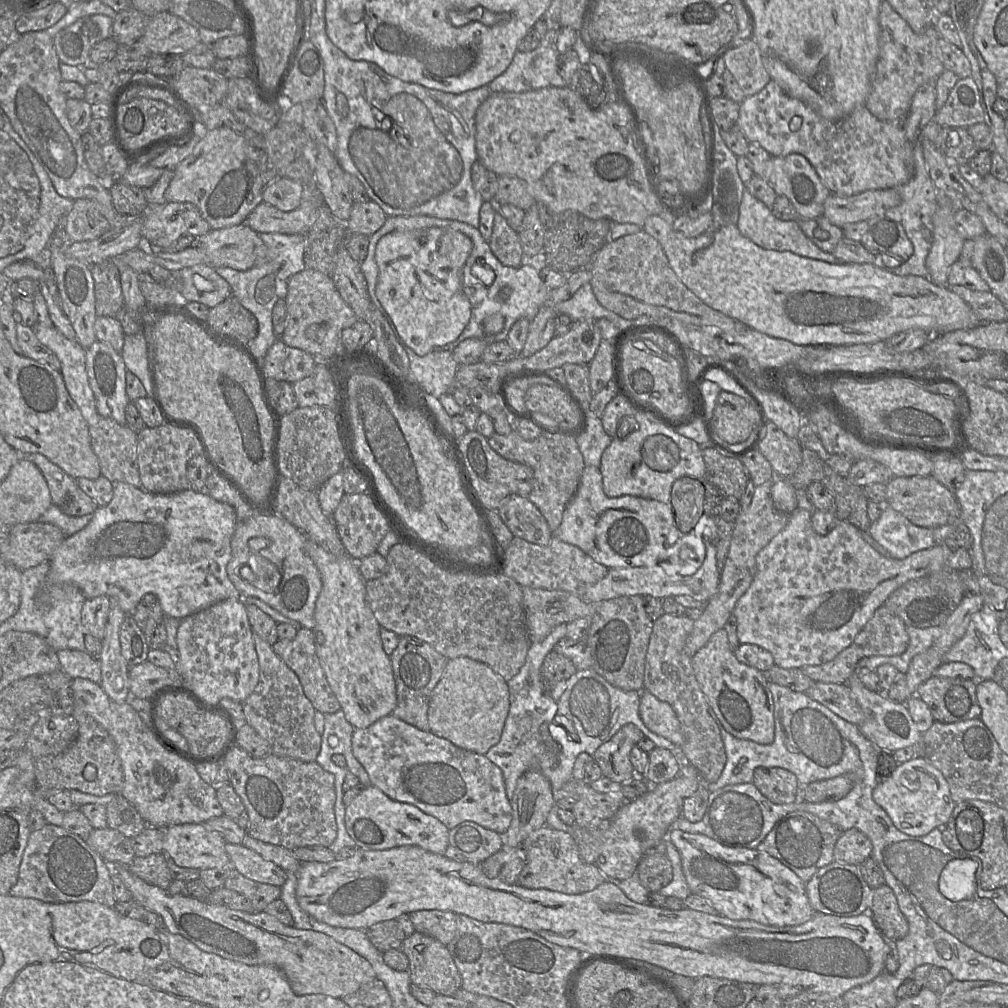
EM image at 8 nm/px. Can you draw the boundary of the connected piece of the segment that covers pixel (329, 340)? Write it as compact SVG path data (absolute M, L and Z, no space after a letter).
M304 269L287 281L287 315L281 338L287 346L301 349L317 361L330 361L335 354L344 350L341 333L352 326L358 318L343 300L330 276L313 269Z

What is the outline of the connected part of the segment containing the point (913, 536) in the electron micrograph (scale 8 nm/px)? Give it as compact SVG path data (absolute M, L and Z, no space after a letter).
M888 505L880 517L870 524L867 532L861 533L863 539L877 552L894 559L904 559L936 544L933 528L912 524Z

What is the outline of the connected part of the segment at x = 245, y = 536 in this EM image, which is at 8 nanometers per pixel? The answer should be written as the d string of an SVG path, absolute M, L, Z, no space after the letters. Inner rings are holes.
M254 514L237 522L231 539L231 559L226 571L229 580L242 597L256 597L283 616L312 630L315 626L315 604L322 589L322 580L314 562L304 551L305 542L306 536L280 515ZM255 537L268 538L270 545L259 551L251 550L248 542ZM245 565L254 574L252 582L241 578L241 568Z

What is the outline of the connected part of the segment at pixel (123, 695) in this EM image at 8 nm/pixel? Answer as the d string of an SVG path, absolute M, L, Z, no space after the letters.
M116 598L110 599L110 612L102 639L101 682L104 692L116 703L126 702L129 690L129 666L121 654L119 632L126 613L119 607Z

